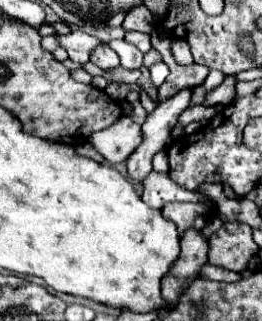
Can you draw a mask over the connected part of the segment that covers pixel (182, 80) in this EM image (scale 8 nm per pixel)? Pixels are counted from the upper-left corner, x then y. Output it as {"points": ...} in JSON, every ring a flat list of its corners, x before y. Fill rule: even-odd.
{"points":[[152,30,152,46,162,54,166,66,170,68,168,78,164,80,164,84,158,88,158,100,166,100,170,96,174,96,178,90,182,88,194,88,198,84,204,82,204,78,208,76,210,68,206,68,204,64,188,64,188,66,180,66,172,54,170,54,170,46,168,44,160,44,160,32,162,30]]}

